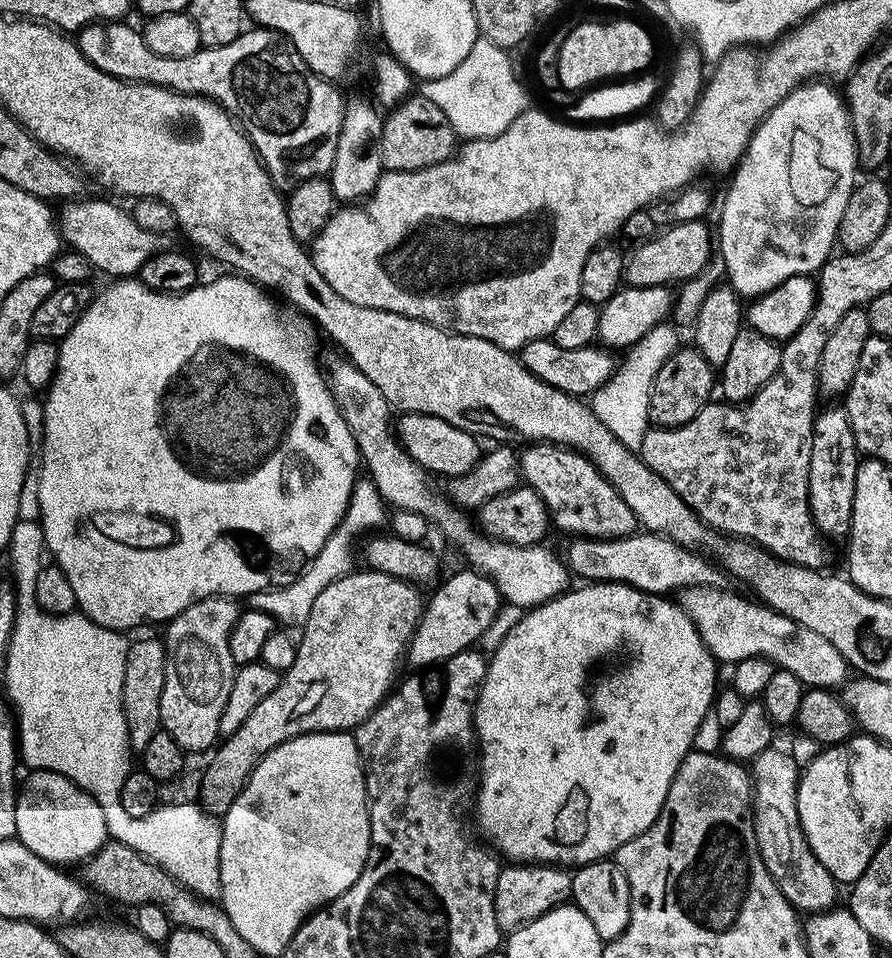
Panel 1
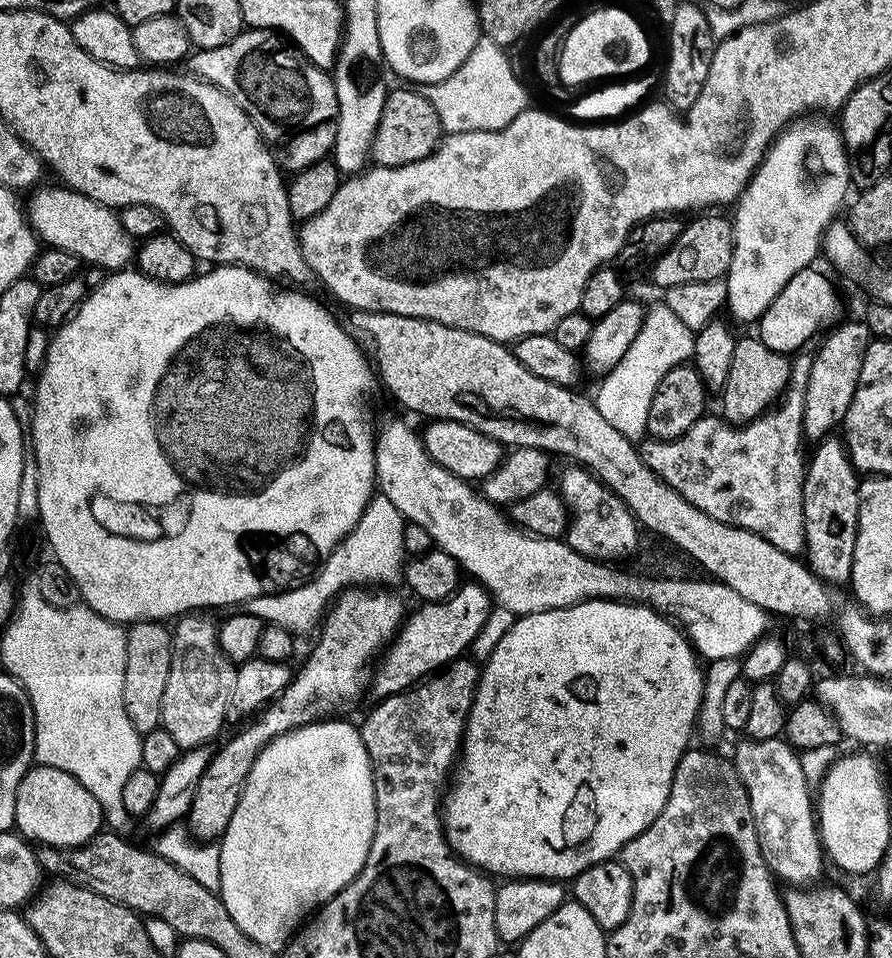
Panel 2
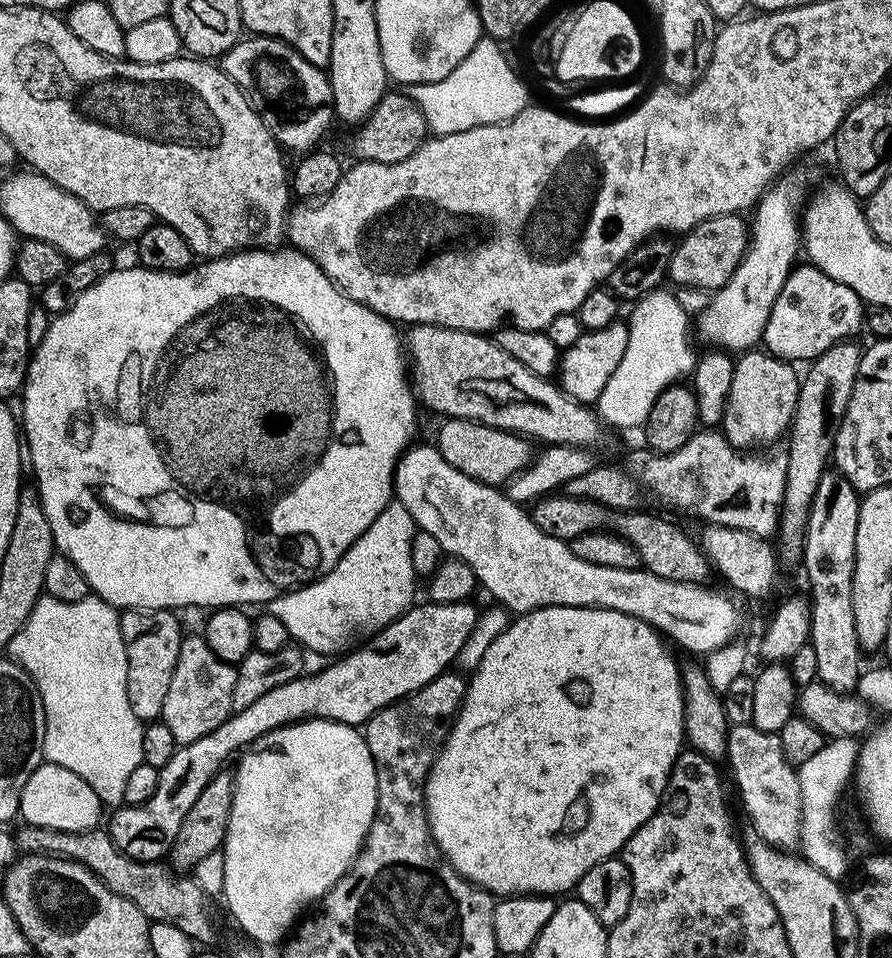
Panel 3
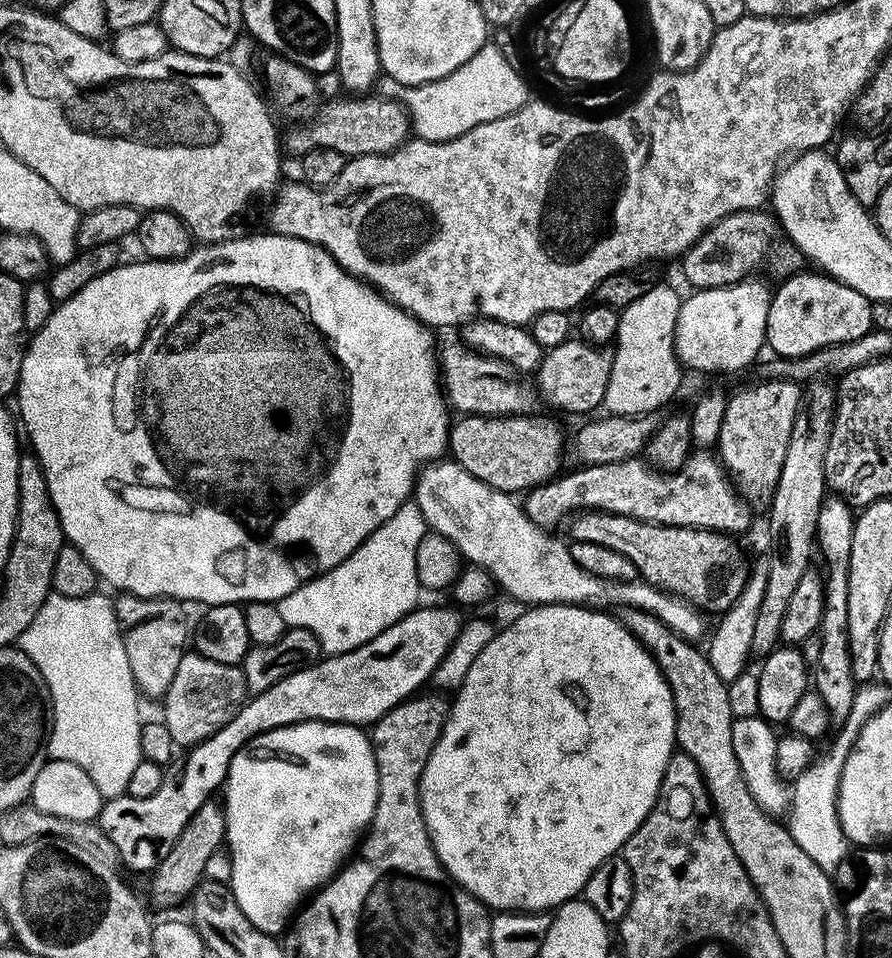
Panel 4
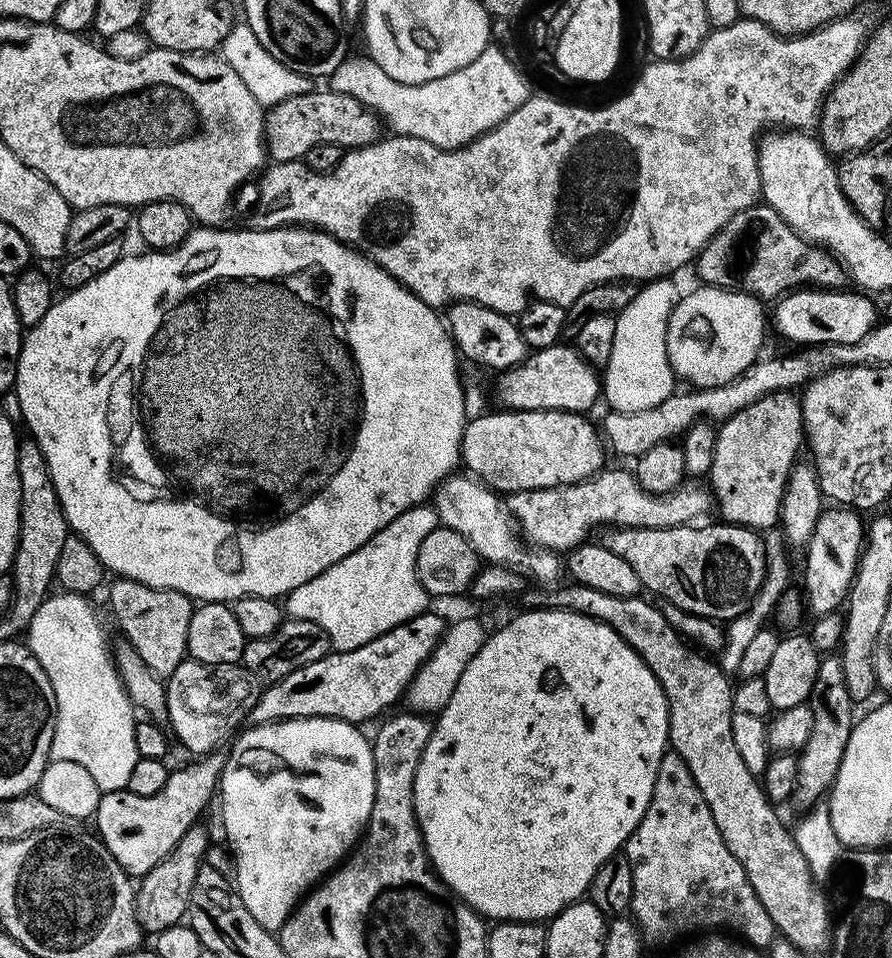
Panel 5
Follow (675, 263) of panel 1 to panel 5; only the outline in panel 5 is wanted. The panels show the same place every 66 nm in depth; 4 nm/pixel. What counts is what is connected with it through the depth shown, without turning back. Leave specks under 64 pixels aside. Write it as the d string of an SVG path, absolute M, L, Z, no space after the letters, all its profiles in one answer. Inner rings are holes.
M763 202L734 214L734 218L730 218L730 222L726 222L726 226L722 226L722 230L718 230L718 234L710 238L710 242L696 257L695 268L700 275L701 285L748 292L761 302L775 302L780 297L787 296L789 292L796 291L797 288L811 286L840 290L846 284L844 265L827 248L799 236L773 208Z

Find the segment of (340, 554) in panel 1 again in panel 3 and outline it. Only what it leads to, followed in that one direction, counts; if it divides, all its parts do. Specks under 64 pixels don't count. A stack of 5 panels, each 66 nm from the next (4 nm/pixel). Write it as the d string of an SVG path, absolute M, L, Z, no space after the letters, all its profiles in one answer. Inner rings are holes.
M398 502L388 504L370 522L366 534L342 554L334 570L268 601L266 611L282 621L289 637L301 649L309 653L339 653L339 648L355 632L375 633L413 607L418 575L411 561L411 543L416 531L416 523L406 506Z

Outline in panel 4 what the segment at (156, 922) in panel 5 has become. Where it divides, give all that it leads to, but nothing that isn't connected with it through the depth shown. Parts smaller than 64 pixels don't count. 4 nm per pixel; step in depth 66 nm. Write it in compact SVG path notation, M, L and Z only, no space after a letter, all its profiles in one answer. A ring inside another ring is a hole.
M210 799L198 810L194 810L194 818L186 822L182 834L178 834L178 842L162 858L162 862L151 873L152 900L160 908L172 908L182 900L187 901L194 889L205 879L210 858L221 851L226 840L226 818L224 809L215 799Z

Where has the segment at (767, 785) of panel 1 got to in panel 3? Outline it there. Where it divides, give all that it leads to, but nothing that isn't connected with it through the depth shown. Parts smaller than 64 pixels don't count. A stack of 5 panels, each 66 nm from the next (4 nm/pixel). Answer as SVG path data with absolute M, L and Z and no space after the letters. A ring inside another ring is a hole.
M752 723L731 725L725 757L753 831L772 847L795 849L800 843L800 784L797 769L782 750L779 733L758 730Z

